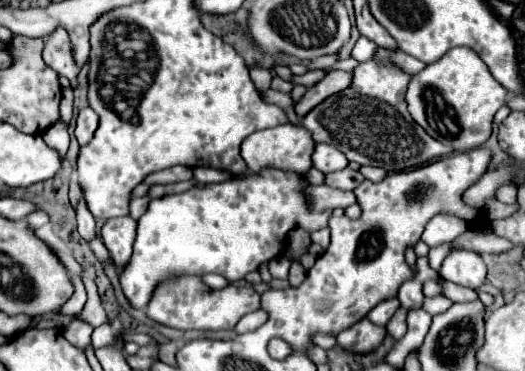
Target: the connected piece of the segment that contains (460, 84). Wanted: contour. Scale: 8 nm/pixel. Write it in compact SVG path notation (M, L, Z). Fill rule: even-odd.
M456 47L412 75L406 101L412 119L424 127L428 135L462 153L480 147L490 137L492 117L504 105L506 95L508 91L486 71L486 63L482 63L474 51Z

